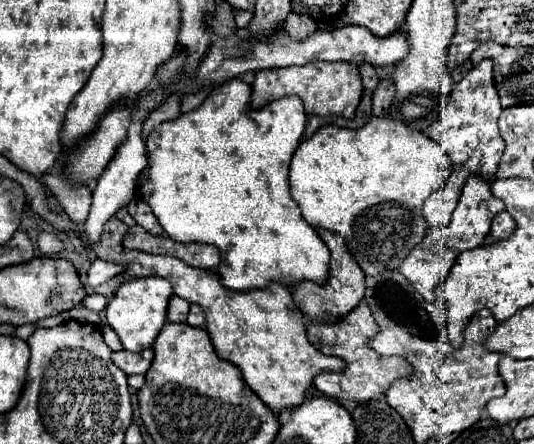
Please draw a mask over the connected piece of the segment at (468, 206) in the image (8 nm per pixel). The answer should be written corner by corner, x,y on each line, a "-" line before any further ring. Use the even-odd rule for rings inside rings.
469,176
469,180
465,182
465,188
461,192
459,204
453,212
451,224
445,228
431,228
425,238
421,240
421,244
417,244
409,256
401,262
399,272
415,286
415,290
425,298
425,300
435,300
441,292
441,280
447,276
453,260
459,256
459,252
477,248
485,236
489,234
491,228
491,220
495,214
499,214
501,210
505,210
505,204
501,198
495,198
491,194
491,182
489,180
481,180
479,176

